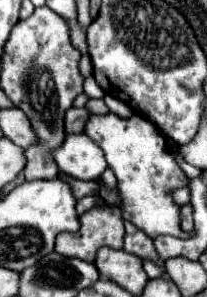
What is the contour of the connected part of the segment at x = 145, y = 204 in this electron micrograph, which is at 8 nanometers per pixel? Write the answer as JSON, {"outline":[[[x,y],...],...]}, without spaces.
{"outline":[[[109,112],[105,116],[93,114],[85,132],[105,150],[105,160],[117,176],[117,186],[123,200],[123,218],[143,230],[149,238],[157,238],[161,234],[189,238],[189,234],[179,228],[179,206],[171,200],[171,190],[183,188],[187,176],[177,166],[175,156],[167,148],[165,138],[157,132],[157,128],[139,114],[119,118],[117,114]]]}

